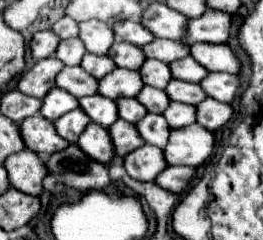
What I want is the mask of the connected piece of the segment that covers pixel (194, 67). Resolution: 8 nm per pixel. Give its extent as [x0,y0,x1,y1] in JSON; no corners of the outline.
[169,56,209,84]

